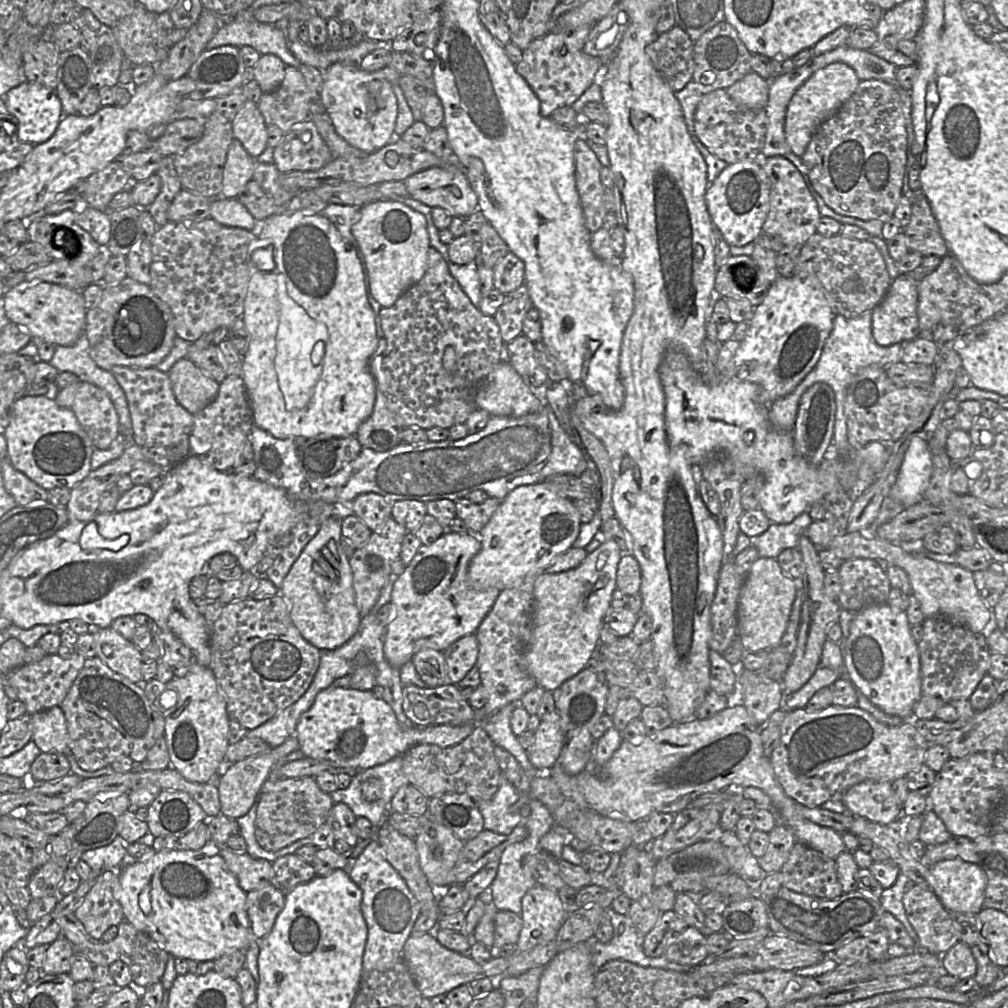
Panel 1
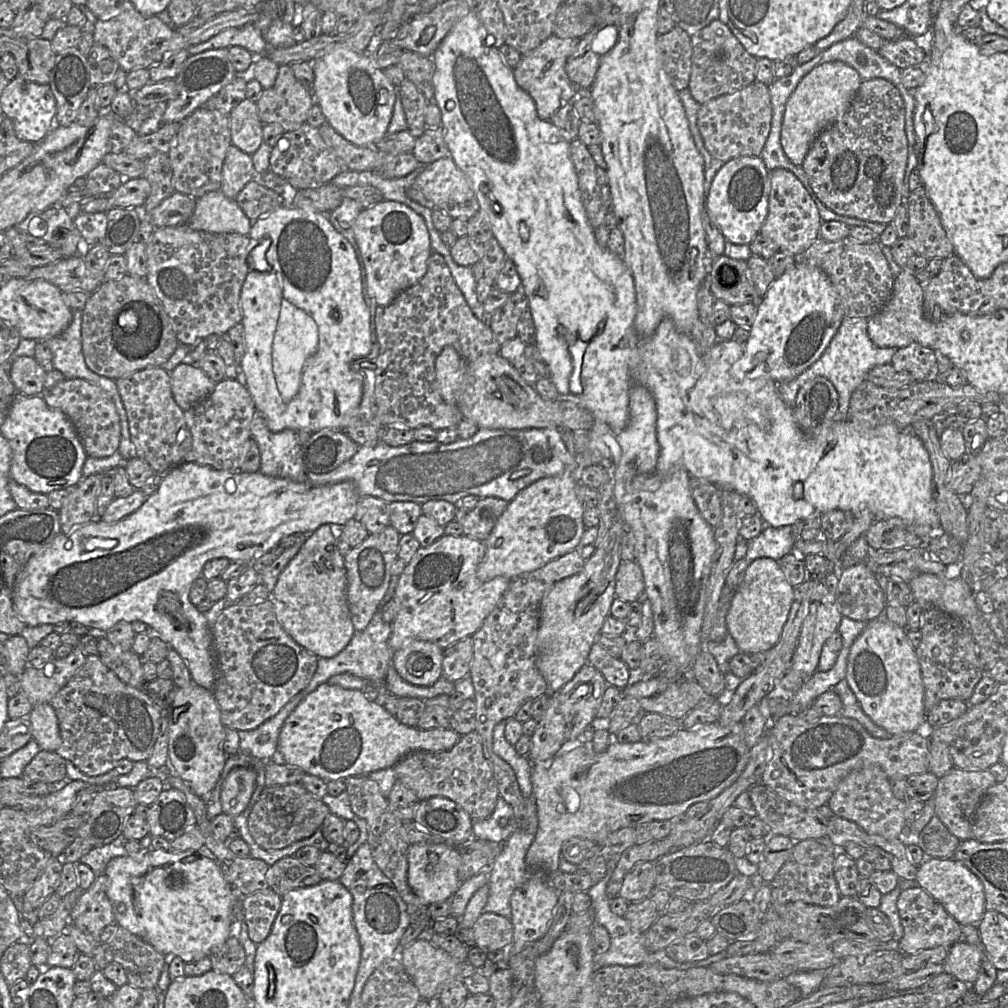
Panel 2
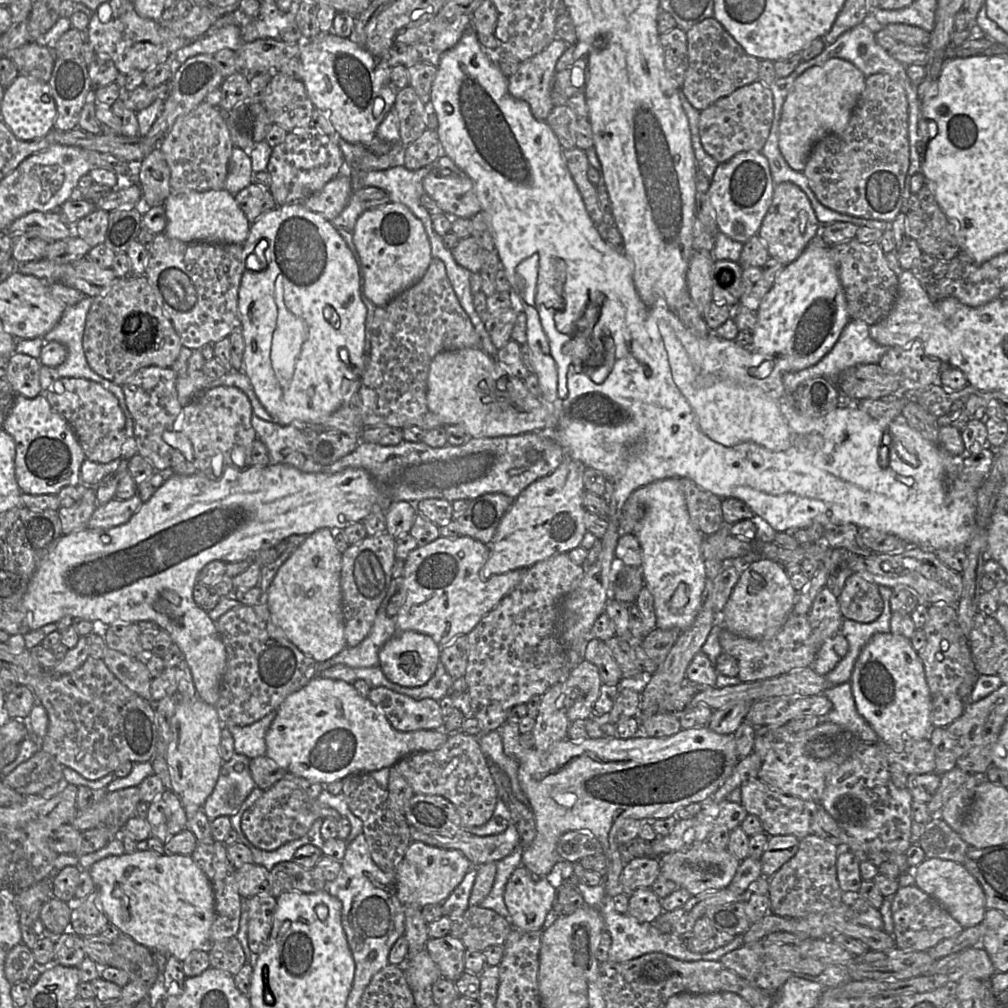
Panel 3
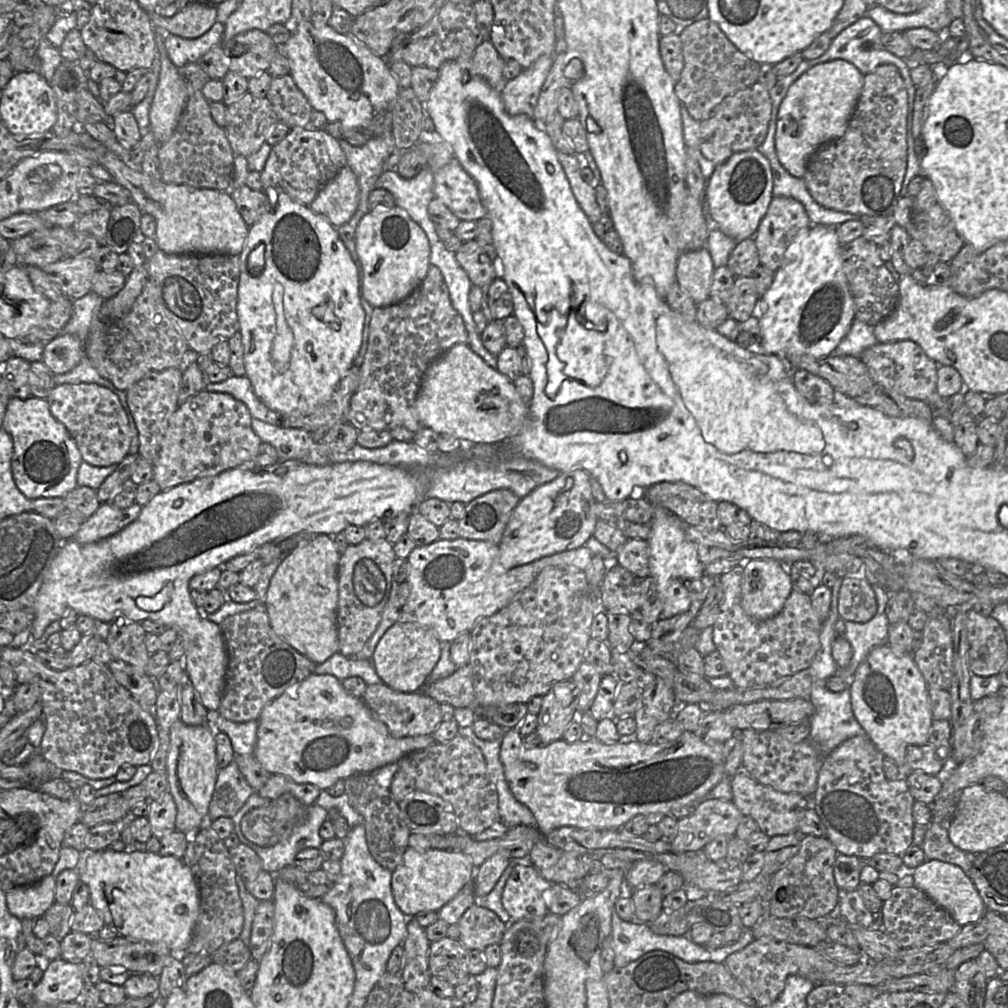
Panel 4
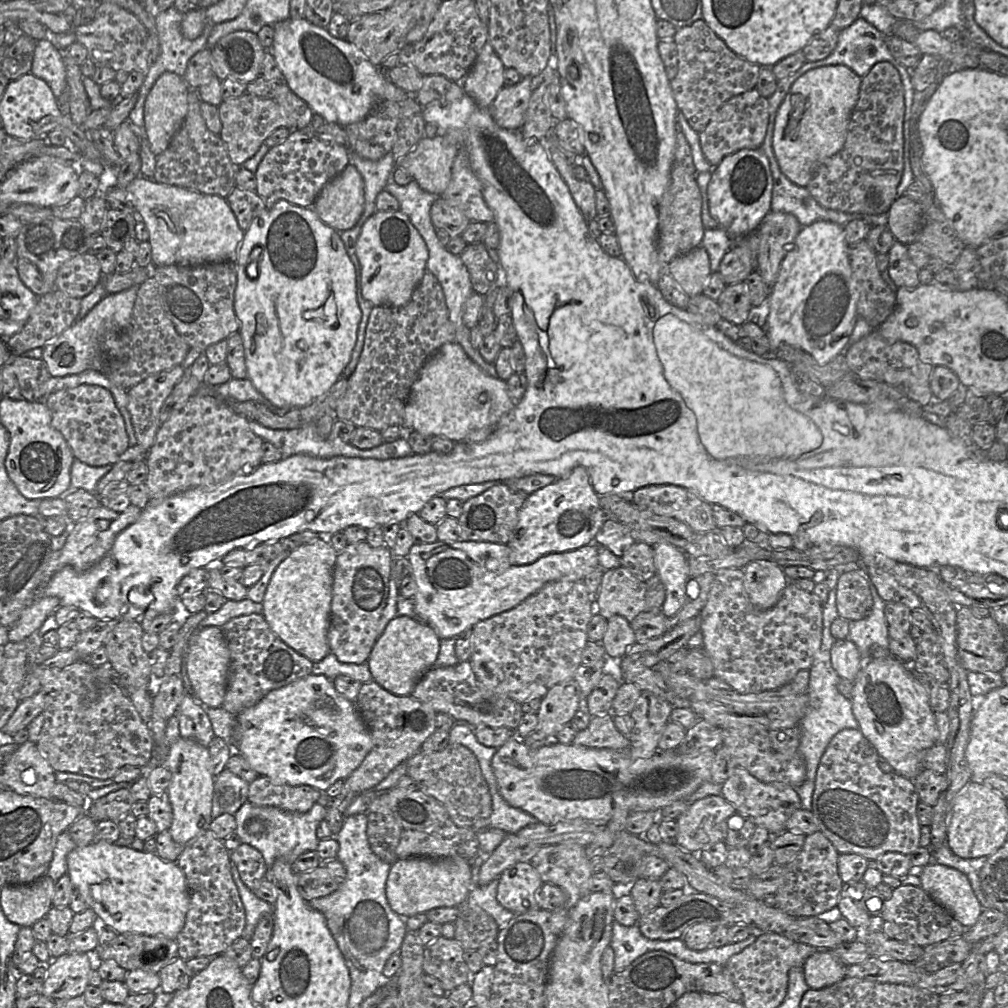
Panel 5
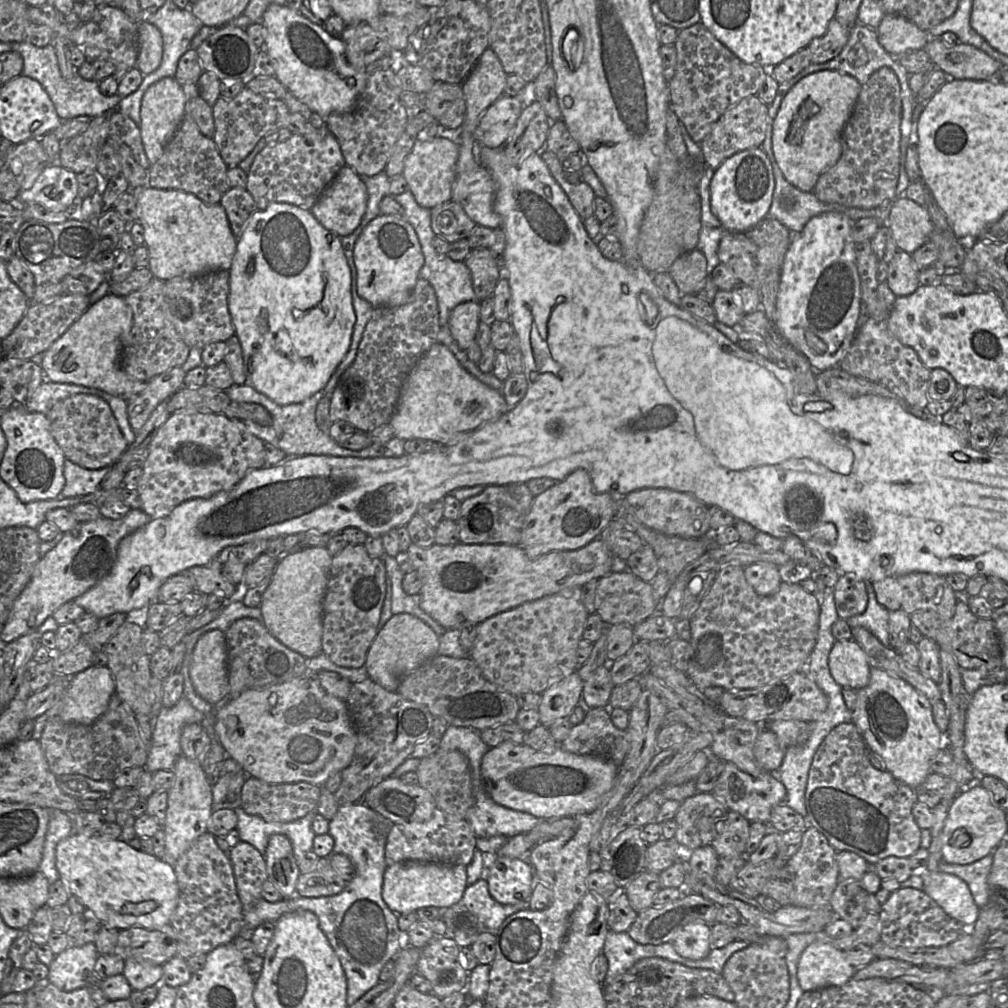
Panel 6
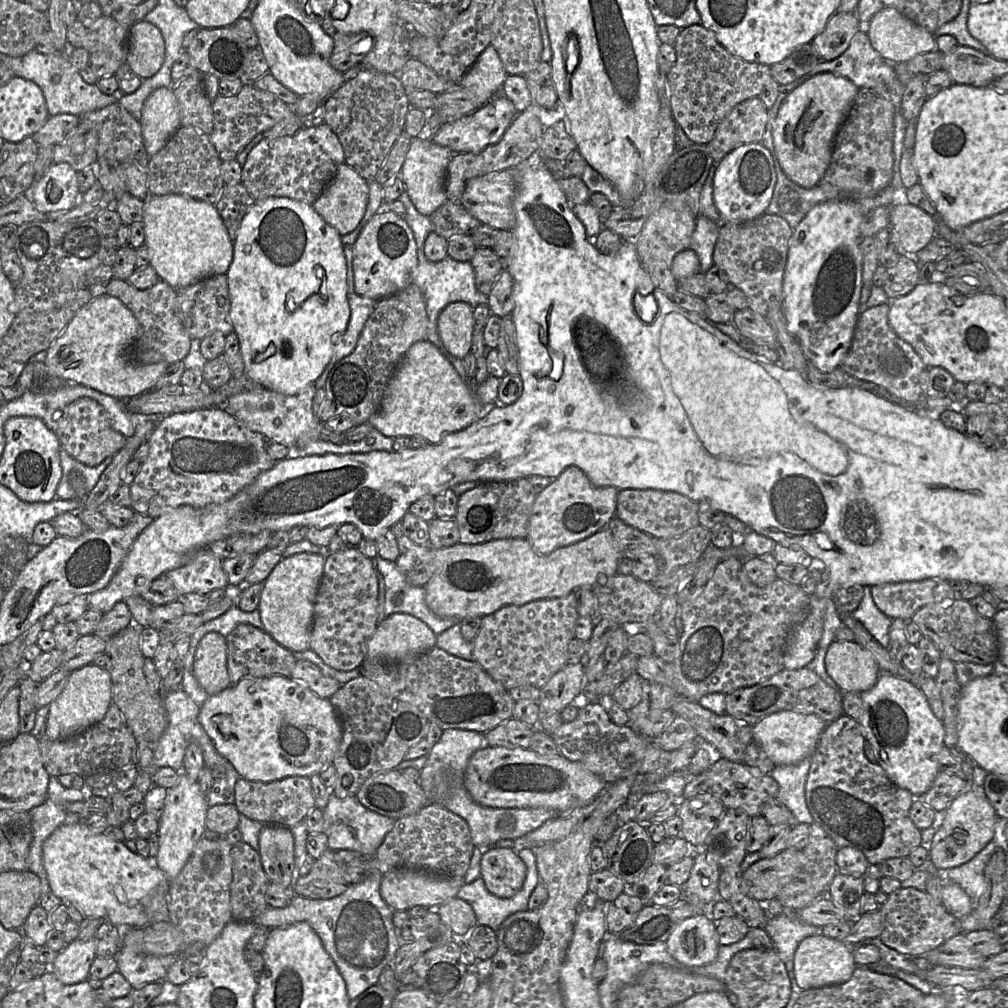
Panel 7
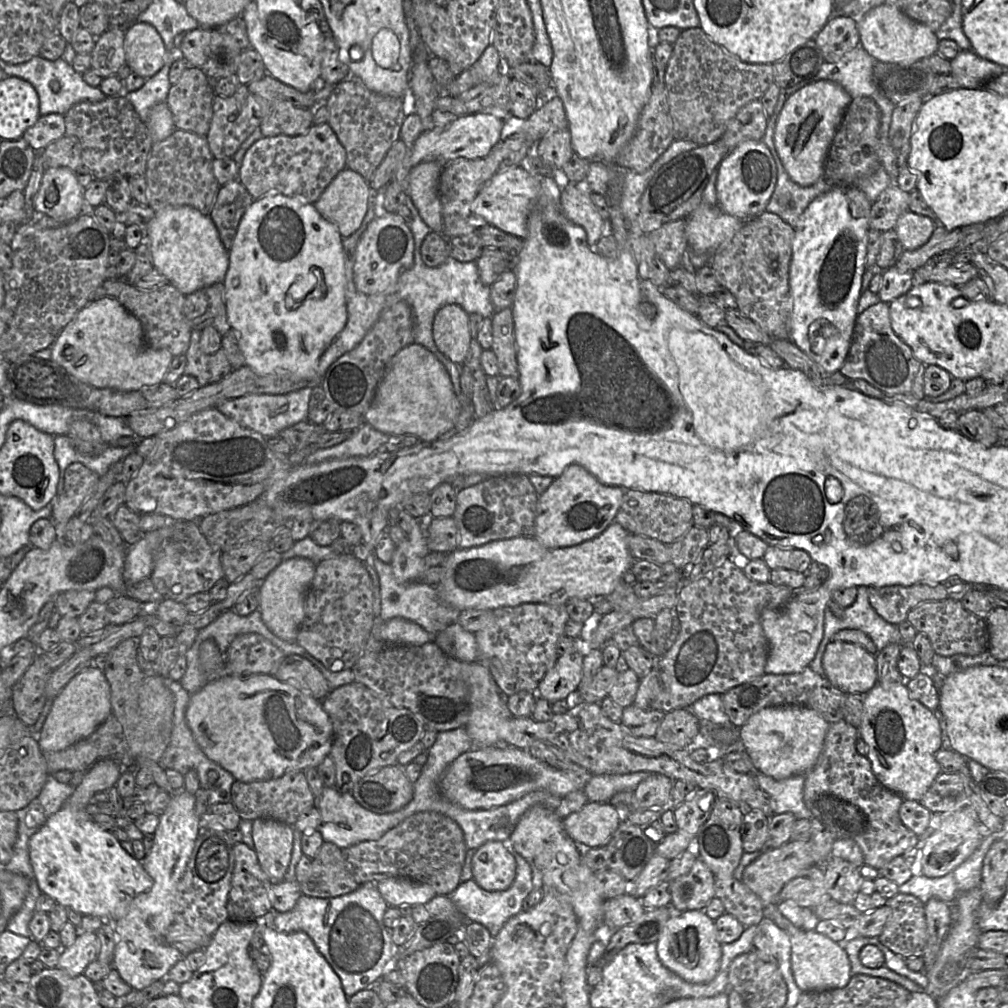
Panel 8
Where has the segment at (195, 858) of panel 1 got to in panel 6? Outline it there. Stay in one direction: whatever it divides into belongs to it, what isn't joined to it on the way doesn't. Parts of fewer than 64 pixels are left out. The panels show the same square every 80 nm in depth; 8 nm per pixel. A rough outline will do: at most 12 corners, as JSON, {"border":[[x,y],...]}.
{"border":[[75,832],[60,880],[119,930],[170,924],[174,864]]}

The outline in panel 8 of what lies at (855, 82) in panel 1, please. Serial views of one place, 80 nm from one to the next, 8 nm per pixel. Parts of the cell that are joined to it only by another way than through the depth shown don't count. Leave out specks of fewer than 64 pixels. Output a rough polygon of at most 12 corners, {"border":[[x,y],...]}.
{"border":[[838,83],[805,85],[784,103],[774,143],[807,187],[824,177],[852,99]]}

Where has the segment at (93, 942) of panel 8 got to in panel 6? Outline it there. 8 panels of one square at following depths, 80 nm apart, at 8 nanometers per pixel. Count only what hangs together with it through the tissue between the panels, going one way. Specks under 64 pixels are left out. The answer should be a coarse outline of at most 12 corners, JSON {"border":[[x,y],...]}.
{"border":[[95,943],[71,944],[50,963],[62,991],[87,987]]}

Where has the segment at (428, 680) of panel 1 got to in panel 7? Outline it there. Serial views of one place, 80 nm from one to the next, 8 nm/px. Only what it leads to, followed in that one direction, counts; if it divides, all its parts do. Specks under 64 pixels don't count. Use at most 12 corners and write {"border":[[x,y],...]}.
{"border":[[420,619],[382,620],[367,661],[412,661],[436,646]]}

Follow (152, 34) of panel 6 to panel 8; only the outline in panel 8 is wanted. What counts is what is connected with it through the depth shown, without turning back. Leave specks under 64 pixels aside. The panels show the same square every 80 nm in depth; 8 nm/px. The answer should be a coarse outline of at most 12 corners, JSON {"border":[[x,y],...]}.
{"border":[[145,22],[125,31],[128,66],[144,79],[166,63],[158,31]]}

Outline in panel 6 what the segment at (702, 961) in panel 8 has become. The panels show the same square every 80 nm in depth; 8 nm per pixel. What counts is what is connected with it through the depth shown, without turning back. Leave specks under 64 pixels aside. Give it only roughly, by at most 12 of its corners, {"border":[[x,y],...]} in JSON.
{"border":[[687,924],[672,943],[700,960],[711,951],[711,925]]}

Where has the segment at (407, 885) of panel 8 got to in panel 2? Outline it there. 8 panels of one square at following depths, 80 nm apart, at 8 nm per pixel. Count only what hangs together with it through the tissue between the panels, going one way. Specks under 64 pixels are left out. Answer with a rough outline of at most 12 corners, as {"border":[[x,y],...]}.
{"border":[[414,843],[408,884],[428,904],[452,897],[462,852]]}

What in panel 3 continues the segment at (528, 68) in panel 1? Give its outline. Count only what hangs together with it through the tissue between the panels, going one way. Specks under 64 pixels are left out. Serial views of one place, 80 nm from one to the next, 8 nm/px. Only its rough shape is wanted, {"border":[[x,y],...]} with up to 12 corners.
{"border":[[555,37],[508,77],[509,93],[539,121],[555,107],[555,66],[567,42]]}

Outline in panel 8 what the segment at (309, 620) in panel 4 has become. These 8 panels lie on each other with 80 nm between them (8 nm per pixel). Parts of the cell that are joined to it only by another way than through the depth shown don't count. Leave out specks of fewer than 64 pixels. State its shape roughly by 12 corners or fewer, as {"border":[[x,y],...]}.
{"border":[[283,560],[259,585],[262,620],[296,643],[316,565]]}

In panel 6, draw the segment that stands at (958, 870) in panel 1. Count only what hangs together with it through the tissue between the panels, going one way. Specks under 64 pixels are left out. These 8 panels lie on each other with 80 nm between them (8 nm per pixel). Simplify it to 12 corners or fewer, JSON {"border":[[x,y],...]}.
{"border":[[916,870],[923,891],[971,928],[978,918],[967,883],[940,870]]}

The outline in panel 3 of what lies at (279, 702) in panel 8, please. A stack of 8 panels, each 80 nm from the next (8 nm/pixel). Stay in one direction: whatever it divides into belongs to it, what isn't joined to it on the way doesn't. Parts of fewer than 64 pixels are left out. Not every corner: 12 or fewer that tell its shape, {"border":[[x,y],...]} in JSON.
{"border":[[316,675],[277,708],[265,756],[328,785],[434,751],[352,684]]}

